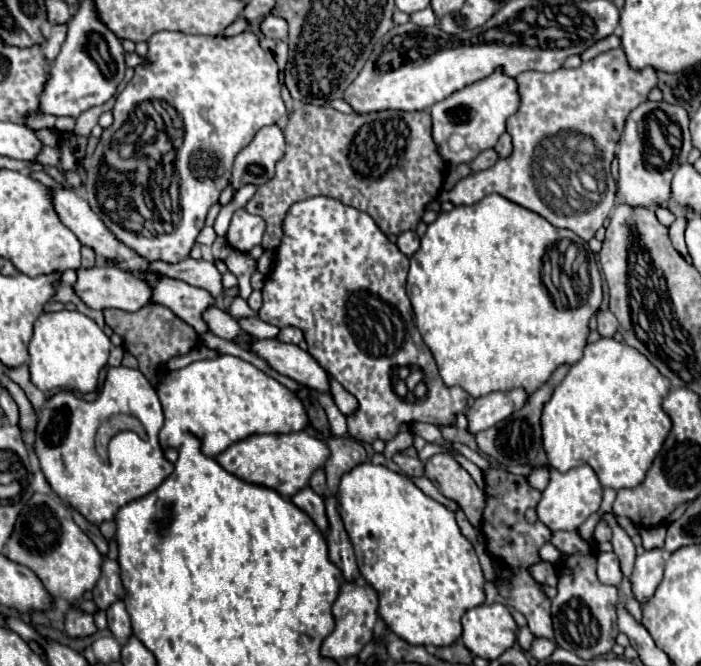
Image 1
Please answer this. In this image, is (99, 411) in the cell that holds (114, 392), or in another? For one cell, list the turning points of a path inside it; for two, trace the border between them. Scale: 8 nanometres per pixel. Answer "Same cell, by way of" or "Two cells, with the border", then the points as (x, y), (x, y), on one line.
Same cell, by way of (104, 397)

